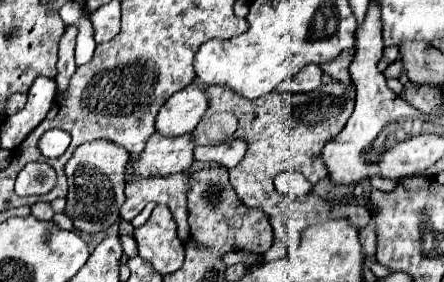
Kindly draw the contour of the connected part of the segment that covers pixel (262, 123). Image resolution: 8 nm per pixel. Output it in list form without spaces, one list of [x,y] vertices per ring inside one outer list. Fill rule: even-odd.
[[[331,82],[307,94],[273,90],[267,96],[259,96],[257,100],[237,96],[237,92],[229,86],[207,86],[205,90],[209,96],[207,116],[217,112],[231,112],[239,120],[235,134],[243,136],[249,144],[245,158],[233,170],[229,170],[229,182],[247,206],[261,208],[265,214],[269,214],[269,222],[273,226],[273,246],[263,254],[263,262],[275,262],[299,246],[300,235],[305,228],[291,228],[295,222],[291,222],[289,216],[281,216],[281,210],[277,210],[281,196],[275,192],[273,178],[285,170],[295,170],[305,178],[315,180],[327,176],[319,152],[323,144],[333,138],[333,134],[337,134],[349,120],[355,106],[355,84]],[[307,110],[311,114],[305,114]]]

